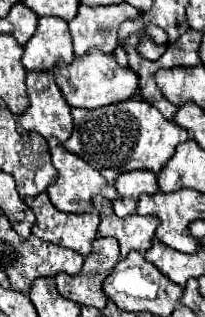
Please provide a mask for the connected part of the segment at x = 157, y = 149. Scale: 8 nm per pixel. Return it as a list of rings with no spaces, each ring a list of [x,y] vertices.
[[[126,99],[108,107],[100,107],[96,111],[72,109],[72,119],[74,131],[70,139],[64,141],[64,147],[96,167],[110,185],[120,173],[134,169],[150,169],[154,173],[160,173],[166,161],[174,155],[176,145],[188,139],[186,129],[174,121],[164,119],[162,113],[144,99]]]

